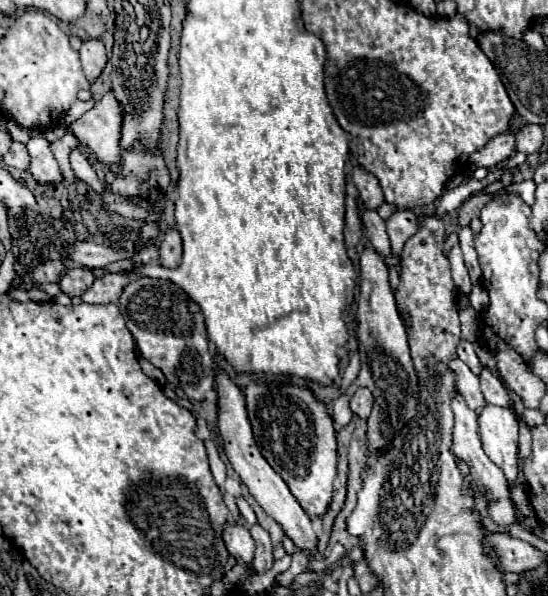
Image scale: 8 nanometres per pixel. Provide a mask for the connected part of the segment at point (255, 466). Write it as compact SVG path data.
M219 372L215 382L217 382L217 392L219 392L219 430L221 430L225 454L229 458L233 470L239 474L243 484L249 488L251 496L257 500L257 504L273 520L277 520L281 524L281 528L285 530L285 536L289 536L293 540L293 544L313 560L317 556L317 536L313 532L313 524L311 524L311 520L307 520L307 514L303 512L299 502L291 496L283 478L267 464L261 450L257 448L253 430L251 430L251 422L247 418L243 394L239 394L239 388L229 380L229 376L225 372Z

